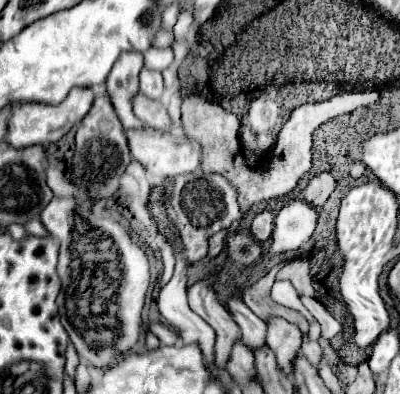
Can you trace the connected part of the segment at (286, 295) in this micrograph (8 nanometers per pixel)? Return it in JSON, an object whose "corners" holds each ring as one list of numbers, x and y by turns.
{"corners":[[275,282,273,288,271,288,271,298,287,308,293,308,293,310,299,310,309,322,313,320,313,316,303,308,303,304,299,302,299,296,297,296,297,290,289,284,289,282]]}

